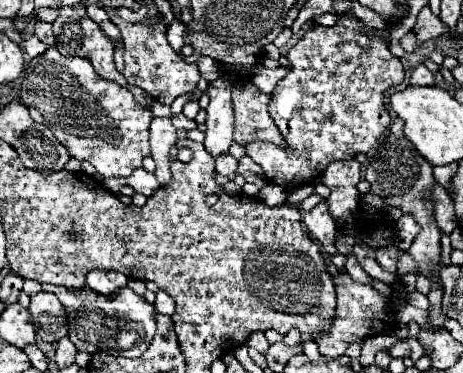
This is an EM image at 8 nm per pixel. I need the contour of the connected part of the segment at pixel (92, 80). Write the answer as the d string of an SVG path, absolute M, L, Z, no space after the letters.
M47 48L43 56L37 58L37 66L31 66L31 60L25 64L23 82L21 82L21 98L19 98L31 112L35 122L45 124L51 128L55 138L67 146L69 154L77 160L87 160L95 166L95 170L103 176L131 176L135 168L141 166L143 158L149 156L149 122L151 110L143 108L127 88L99 78L95 74L91 62L87 58L77 56L63 56L57 48Z

